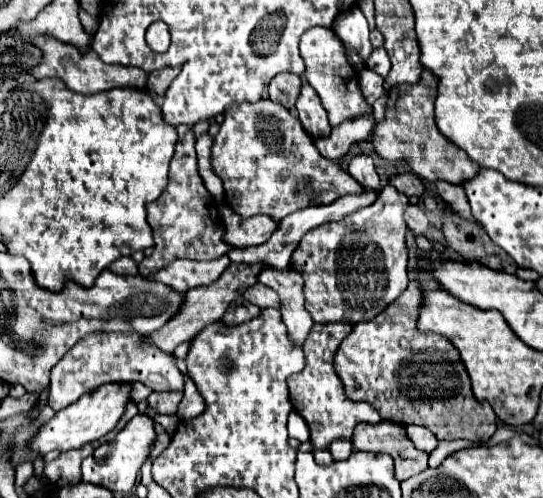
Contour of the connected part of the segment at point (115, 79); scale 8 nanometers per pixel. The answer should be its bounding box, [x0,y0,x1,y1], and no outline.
[28,37,146,95]

